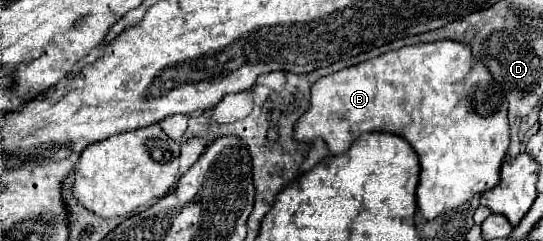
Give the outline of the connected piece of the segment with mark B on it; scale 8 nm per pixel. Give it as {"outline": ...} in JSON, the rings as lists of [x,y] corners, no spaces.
{"outline":[[[457,40],[411,44],[343,68],[311,86],[311,106],[297,122],[297,136],[309,140],[309,144],[313,138],[323,138],[331,154],[341,154],[349,150],[357,138],[353,130],[387,130],[401,134],[415,148],[421,160],[417,206],[427,220],[433,220],[499,184],[501,164],[509,148],[507,98],[489,68],[473,56],[471,46]]]}

